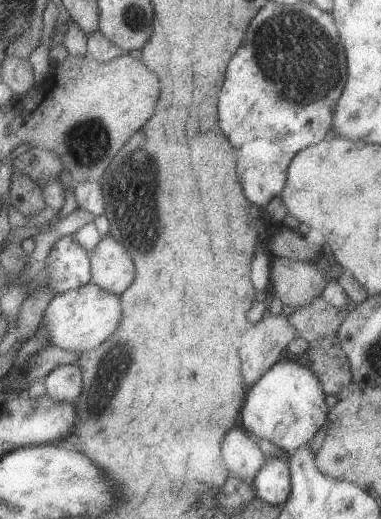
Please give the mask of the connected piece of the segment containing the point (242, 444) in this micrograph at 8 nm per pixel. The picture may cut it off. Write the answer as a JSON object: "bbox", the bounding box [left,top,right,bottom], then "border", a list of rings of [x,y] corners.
{"bbox":[222,424,266,480],"border":[[[242,424],[229,432],[229,436],[224,440],[222,451],[230,474],[235,473],[241,478],[255,480],[266,459],[256,440],[257,437]]]}

